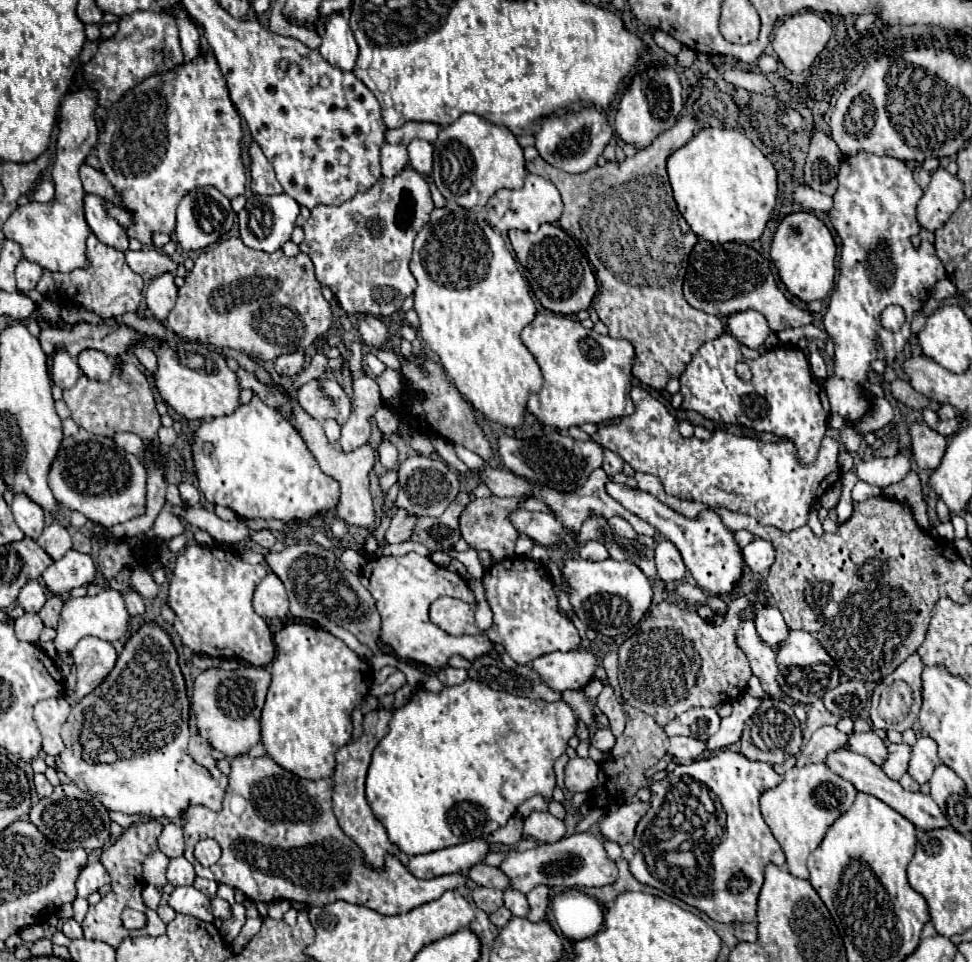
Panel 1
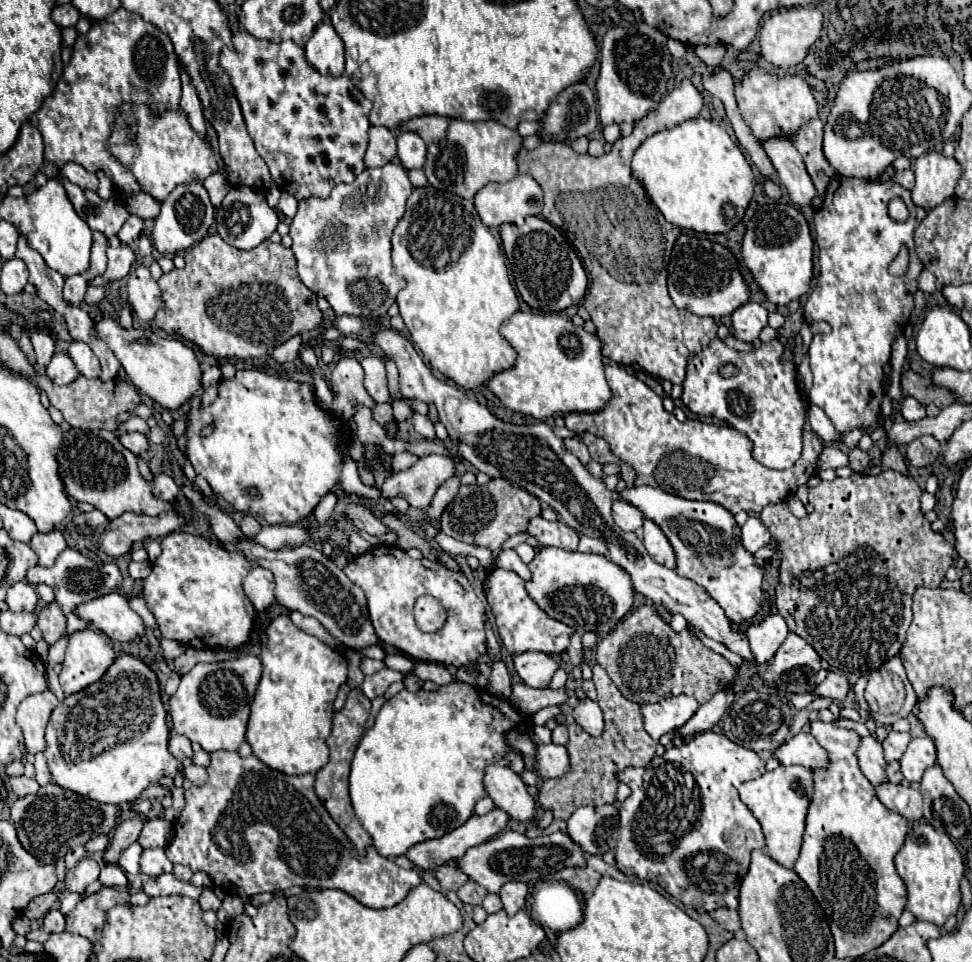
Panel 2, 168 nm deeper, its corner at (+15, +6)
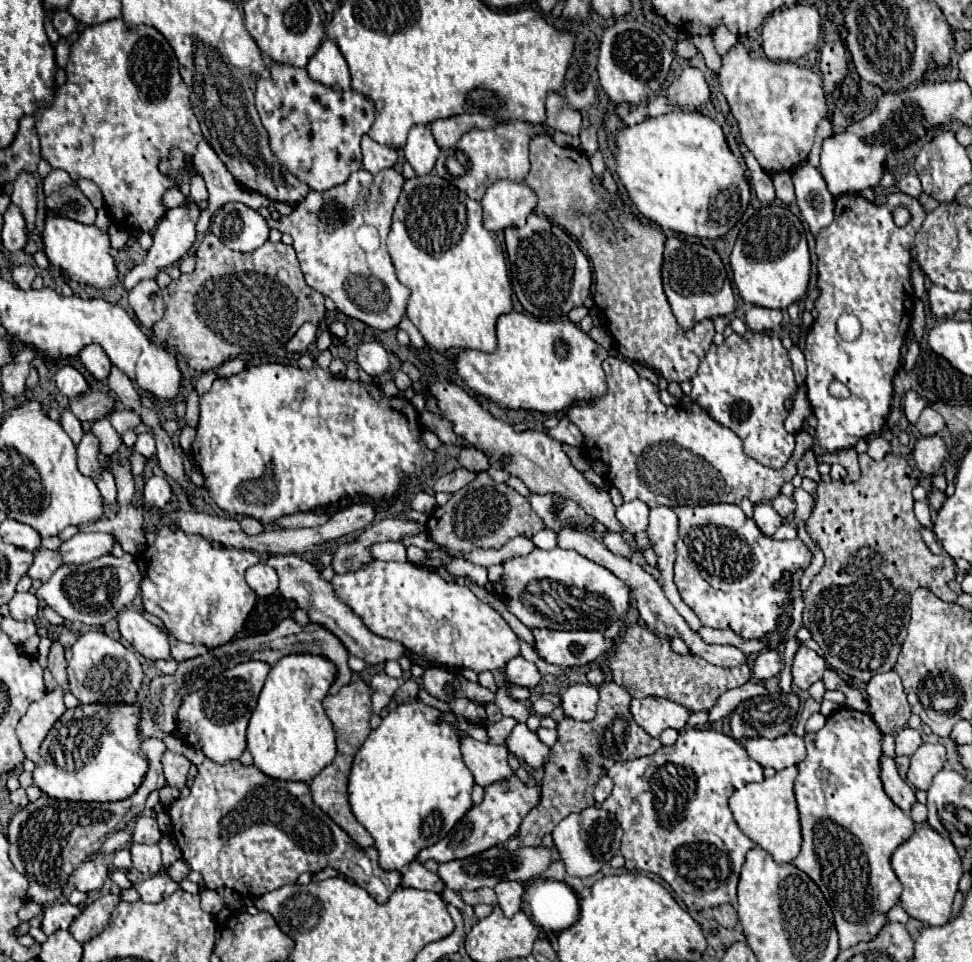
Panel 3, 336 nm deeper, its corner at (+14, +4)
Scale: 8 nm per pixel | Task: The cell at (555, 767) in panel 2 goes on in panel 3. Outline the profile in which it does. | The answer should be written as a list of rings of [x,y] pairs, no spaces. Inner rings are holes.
[[[523,722],[515,724],[515,728],[509,732],[505,738],[505,748],[533,770],[545,766],[549,758],[549,746],[545,746]]]

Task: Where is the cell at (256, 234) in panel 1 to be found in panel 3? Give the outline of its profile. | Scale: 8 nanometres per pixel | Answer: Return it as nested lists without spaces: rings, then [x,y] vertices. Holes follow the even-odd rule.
[[[229,202],[217,210],[211,222],[211,232],[231,250],[253,252],[269,238],[269,228],[263,216],[249,206]]]

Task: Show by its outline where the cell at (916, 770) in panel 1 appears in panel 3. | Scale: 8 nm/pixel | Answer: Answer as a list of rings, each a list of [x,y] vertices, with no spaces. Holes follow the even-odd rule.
[[[923,744],[911,756],[907,782],[919,790],[929,790],[933,776],[945,766],[945,748],[941,744]]]

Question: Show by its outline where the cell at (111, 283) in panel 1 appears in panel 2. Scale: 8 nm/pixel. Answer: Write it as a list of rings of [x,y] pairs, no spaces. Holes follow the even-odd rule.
[[[88,284],[86,296],[84,296],[84,302],[86,302],[88,306],[100,304],[104,298],[106,298],[106,286],[94,286],[94,284]]]

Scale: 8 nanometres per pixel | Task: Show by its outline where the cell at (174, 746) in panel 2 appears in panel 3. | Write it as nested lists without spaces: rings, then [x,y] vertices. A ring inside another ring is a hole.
[[[165,752],[165,756],[163,756],[163,770],[165,770],[165,778],[167,778],[169,786],[183,788],[189,768],[191,768],[191,762],[185,756],[173,754],[173,752]]]

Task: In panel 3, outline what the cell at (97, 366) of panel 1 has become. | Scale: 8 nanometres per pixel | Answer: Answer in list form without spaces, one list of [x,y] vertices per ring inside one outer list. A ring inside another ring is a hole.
[[[89,344],[81,350],[79,360],[83,362],[83,366],[97,378],[97,380],[105,380],[111,372],[111,360],[105,354],[105,350],[97,344]]]

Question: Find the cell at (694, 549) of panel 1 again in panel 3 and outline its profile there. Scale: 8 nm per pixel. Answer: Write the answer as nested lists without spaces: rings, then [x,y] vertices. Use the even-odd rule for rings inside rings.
[[[707,504],[707,506],[679,506],[679,540],[677,540],[677,558],[675,558],[675,584],[683,602],[697,614],[703,626],[733,630],[745,642],[761,640],[763,636],[777,630],[779,616],[791,604],[789,594],[793,586],[793,574],[805,570],[813,552],[799,540],[775,540],[765,536],[757,524],[747,518],[739,504]],[[789,572],[791,578],[787,586],[781,586],[783,574]]]

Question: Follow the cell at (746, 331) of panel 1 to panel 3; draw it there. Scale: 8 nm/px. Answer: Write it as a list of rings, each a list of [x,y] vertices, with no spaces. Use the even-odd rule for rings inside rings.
[[[751,306],[745,314],[745,324],[749,330],[755,332],[765,332],[765,330],[773,330],[781,324],[783,320],[783,312],[781,310],[769,310],[769,308],[761,308],[761,306]]]

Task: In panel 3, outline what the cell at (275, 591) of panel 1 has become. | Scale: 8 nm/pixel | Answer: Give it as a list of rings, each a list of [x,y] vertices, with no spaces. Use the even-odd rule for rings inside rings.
[[[259,562],[251,568],[247,568],[245,572],[245,580],[247,584],[251,586],[251,590],[259,596],[259,598],[265,598],[265,596],[271,596],[277,586],[279,586],[279,578],[277,578],[277,572],[267,566],[265,562]]]

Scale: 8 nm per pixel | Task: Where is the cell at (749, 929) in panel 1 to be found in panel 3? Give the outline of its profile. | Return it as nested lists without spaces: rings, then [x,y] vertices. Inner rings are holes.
[[[721,904],[721,906],[715,906],[713,910],[711,910],[711,914],[713,914],[713,918],[721,924],[721,926],[725,926],[725,928],[735,928],[737,926],[737,912],[735,912],[735,908],[731,906],[731,904]]]

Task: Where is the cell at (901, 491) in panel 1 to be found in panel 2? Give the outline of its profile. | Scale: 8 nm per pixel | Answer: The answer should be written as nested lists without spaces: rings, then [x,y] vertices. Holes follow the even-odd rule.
[[[888,448],[886,452],[882,452],[882,470],[894,470],[894,472],[900,472],[900,474],[908,474],[906,470],[906,462],[904,462],[904,456],[898,448]]]

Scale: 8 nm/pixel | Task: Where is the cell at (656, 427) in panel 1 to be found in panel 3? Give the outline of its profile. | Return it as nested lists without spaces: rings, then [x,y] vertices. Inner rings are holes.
[[[609,356],[603,362],[605,378],[607,378],[607,394],[573,406],[567,416],[571,422],[581,430],[583,434],[583,452],[587,450],[587,456],[593,460],[601,460],[607,466],[607,478],[609,482],[619,488],[625,502],[631,502],[635,498],[643,500],[647,506],[699,506],[699,504],[717,504],[717,502],[729,502],[739,504],[741,498],[749,498],[753,504],[767,502],[779,496],[779,486],[783,482],[791,482],[791,478],[797,474],[795,462],[801,458],[801,454],[813,446],[813,436],[807,430],[799,430],[799,442],[795,444],[795,450],[787,464],[783,468],[765,468],[755,458],[747,456],[741,448],[741,438],[715,422],[707,412],[687,412],[681,406],[665,406],[659,400],[659,388],[639,378],[639,374],[633,370],[633,366],[627,360],[621,360],[617,356]]]

